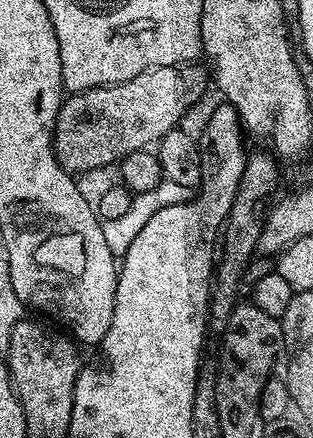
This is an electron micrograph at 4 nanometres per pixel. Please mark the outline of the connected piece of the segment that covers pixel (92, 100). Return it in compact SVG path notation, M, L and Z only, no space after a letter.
M182 65L179 67L152 67L122 83L112 83L110 87L92 87L86 91L70 94L57 111L57 120L53 126L53 152L64 171L97 171L100 167L120 164L127 153L144 151L156 144L167 132L174 130L177 123L189 107L201 99L207 83L207 71L204 66Z

